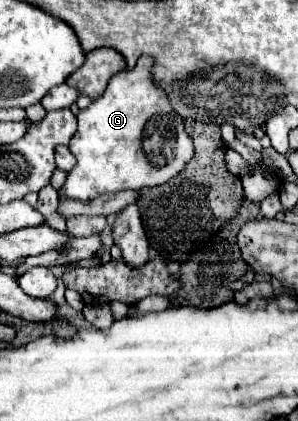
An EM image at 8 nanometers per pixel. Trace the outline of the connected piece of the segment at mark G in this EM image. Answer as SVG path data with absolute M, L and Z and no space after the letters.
M141 57L137 65L129 71L121 71L115 77L111 77L105 95L95 99L85 111L79 111L79 129L71 137L69 151L77 159L75 167L67 173L67 179L63 187L59 189L59 195L63 199L73 199L87 203L99 195L121 191L121 189L143 189L153 185L163 185L167 179L175 177L191 159L193 155L193 143L189 135L185 133L183 119L171 113L169 99L163 91L159 91L151 83L151 57Z

